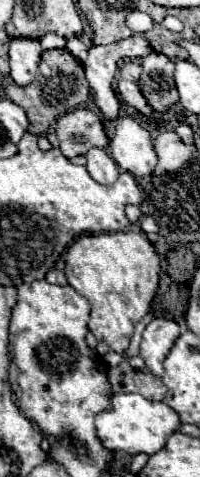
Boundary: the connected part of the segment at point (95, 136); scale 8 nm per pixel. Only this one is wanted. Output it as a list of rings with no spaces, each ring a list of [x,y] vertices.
[[[75,109],[65,113],[57,121],[57,137],[61,143],[61,153],[71,159],[75,155],[85,155],[91,147],[105,149],[109,143],[105,123],[95,111],[89,109]]]

